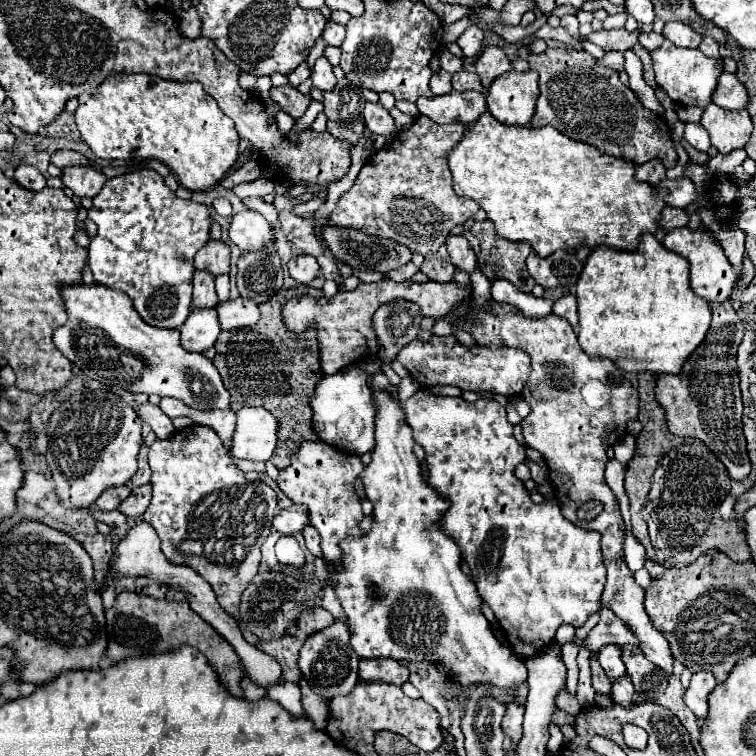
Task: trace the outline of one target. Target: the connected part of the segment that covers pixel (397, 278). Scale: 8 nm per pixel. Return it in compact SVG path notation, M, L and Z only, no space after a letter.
M408 262L408 266L402 266L402 268L396 268L396 270L388 272L386 278L394 280L394 282L404 282L404 280L410 280L416 272L418 272L418 266L414 262Z

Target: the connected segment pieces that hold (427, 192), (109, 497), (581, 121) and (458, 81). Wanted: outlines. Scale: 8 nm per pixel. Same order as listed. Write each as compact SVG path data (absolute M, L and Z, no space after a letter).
M418 116L410 130L398 132L384 150L374 152L374 156L362 166L354 186L338 200L334 212L328 218L328 224L394 240L422 256L434 254L438 246L446 242L450 228L454 228L456 224L464 224L480 210L480 206L468 202L468 198L456 198L456 192L452 190L452 176L446 166L448 150L452 150L456 138L462 138L462 134L464 134L464 124L454 122L436 126L430 118Z
M124 484L124 486L114 486L114 488L110 488L110 490L104 490L104 494L96 500L96 506L100 508L100 510L116 510L118 508L118 504L124 500L124 498L128 498L130 496L130 488Z
M548 48L544 54L528 56L530 70L540 74L540 98L532 126L554 126L572 140L590 144L604 154L644 164L658 158L664 168L674 168L678 154L670 138L670 126L660 114L640 104L636 94L618 80L618 72L602 66L586 52L574 48Z
M460 70L452 76L452 88L458 92L464 90L476 90L476 92L486 92L484 86L480 84L480 76L472 70Z

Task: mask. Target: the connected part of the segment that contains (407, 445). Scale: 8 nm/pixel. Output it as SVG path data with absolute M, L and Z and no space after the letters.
M374 390L374 400L376 400L376 408L378 408L378 414L376 414L376 448L372 450L372 462L364 468L364 472L360 474L360 480L364 482L364 488L366 488L366 496L368 500L374 504L374 524L368 532L364 532L362 536L358 538L344 538L340 542L340 550L342 550L342 556L340 556L340 564L336 564L334 572L330 574L330 580L334 584L334 590L336 590L336 596L344 608L344 614L348 618L348 624L350 624L350 634L352 634L352 646L354 650L362 656L362 658L392 658L392 660L398 660L398 662L404 662L404 660L410 660L410 662L428 662L428 664L434 664L434 666L442 666L444 674L452 680L452 682L458 682L460 686L472 686L472 684L492 684L492 686L504 686L504 688L514 688L522 682L526 682L526 666L522 660L518 660L518 656L514 654L514 650L510 646L504 646L498 642L498 638L494 636L488 620L484 618L480 606L482 606L482 598L476 590L476 584L472 580L472 576L466 576L462 570L460 570L460 550L456 546L456 542L452 538L448 538L442 530L440 530L440 518L448 512L448 500L444 496L440 496L424 478L422 478L422 468L420 468L420 462L418 458L414 456L412 452L412 446L414 446L414 440L412 440L412 434L410 434L410 428L406 426L404 422L404 412L400 408L400 404L388 394L388 392L376 392Z

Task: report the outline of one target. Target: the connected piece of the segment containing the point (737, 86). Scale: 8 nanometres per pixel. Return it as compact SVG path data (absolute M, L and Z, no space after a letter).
M724 72L718 78L716 90L712 92L712 102L720 108L726 108L726 110L740 110L740 108L746 108L748 94L744 90L744 84L738 82L736 74Z

